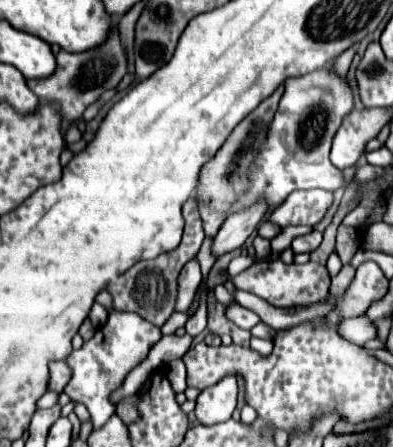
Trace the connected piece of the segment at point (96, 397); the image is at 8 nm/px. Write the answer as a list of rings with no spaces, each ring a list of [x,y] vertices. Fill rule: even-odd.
[[[111,312],[107,324],[101,326],[95,332],[95,336],[89,342],[85,342],[79,350],[71,352],[67,364],[71,364],[73,378],[65,386],[65,394],[75,402],[87,406],[91,414],[93,430],[103,428],[105,422],[115,414],[115,404],[111,402],[111,394],[117,388],[121,388],[125,376],[147,358],[149,350],[161,340],[161,336],[163,336],[161,328],[143,320],[139,314]]]

